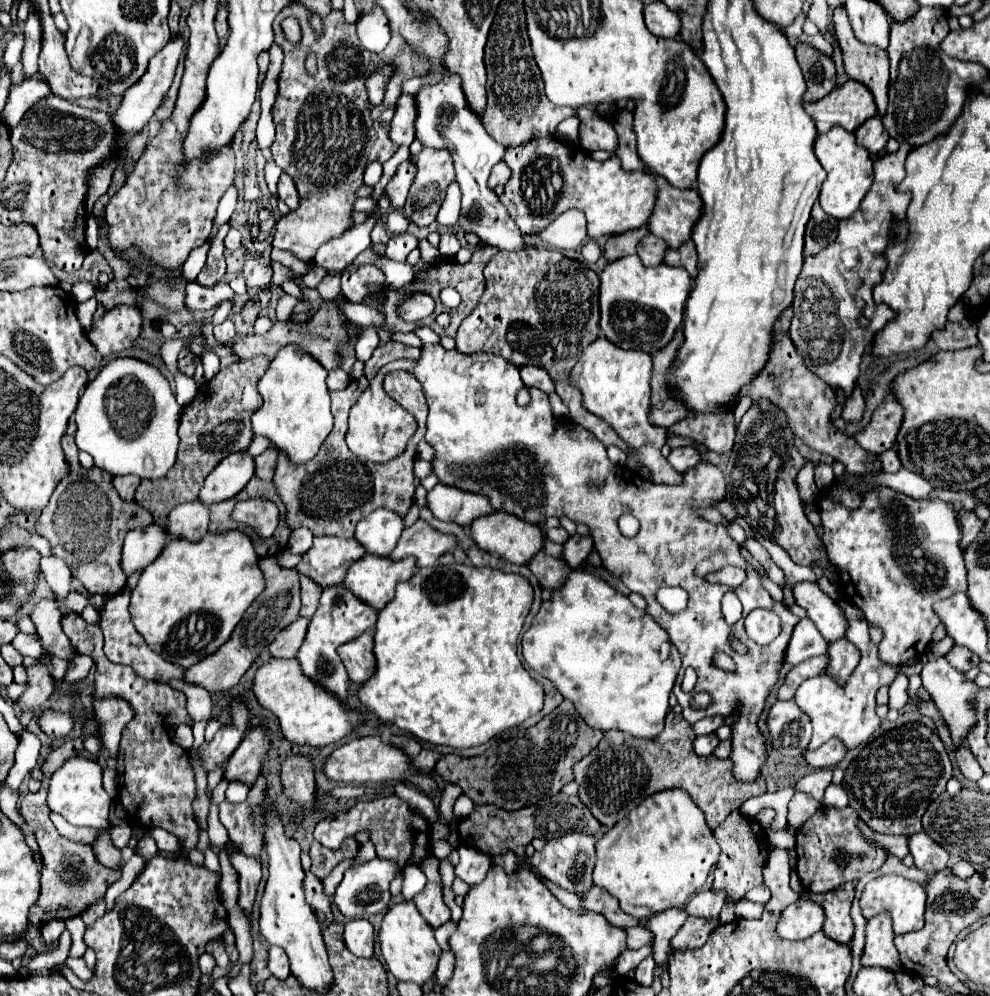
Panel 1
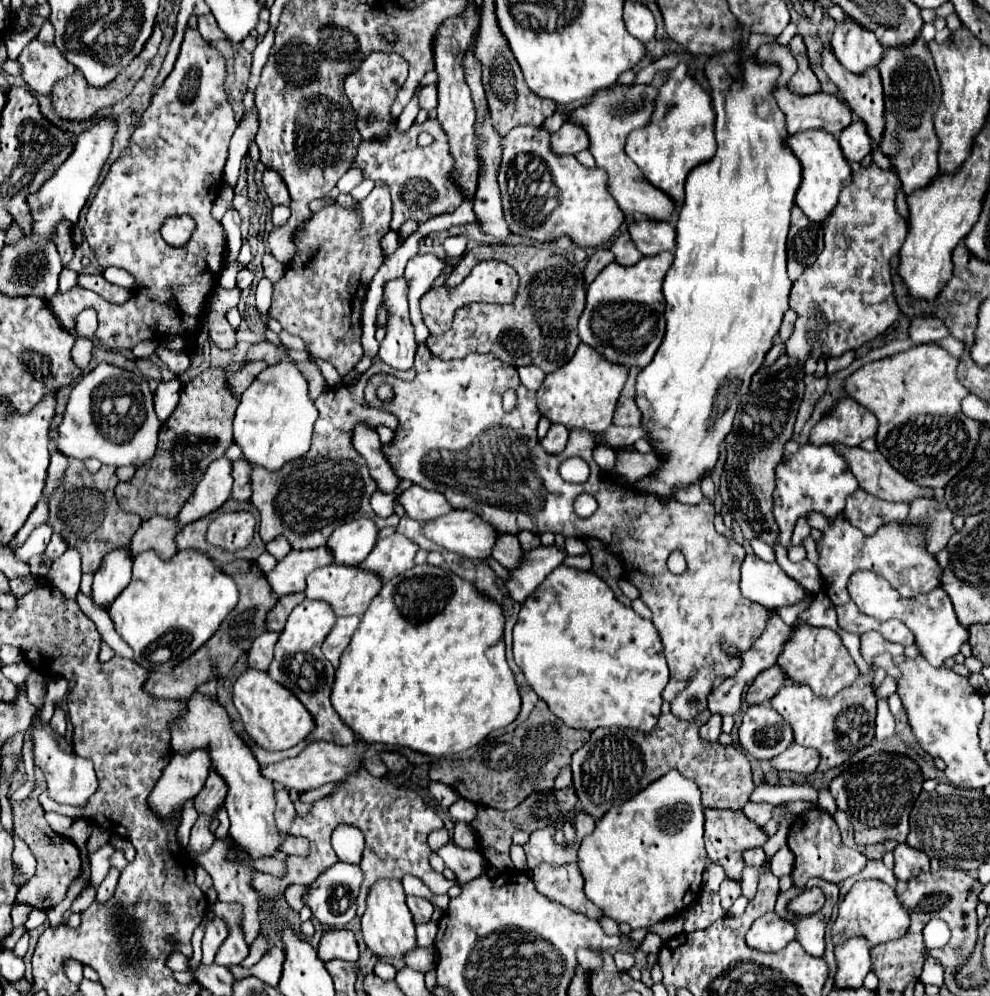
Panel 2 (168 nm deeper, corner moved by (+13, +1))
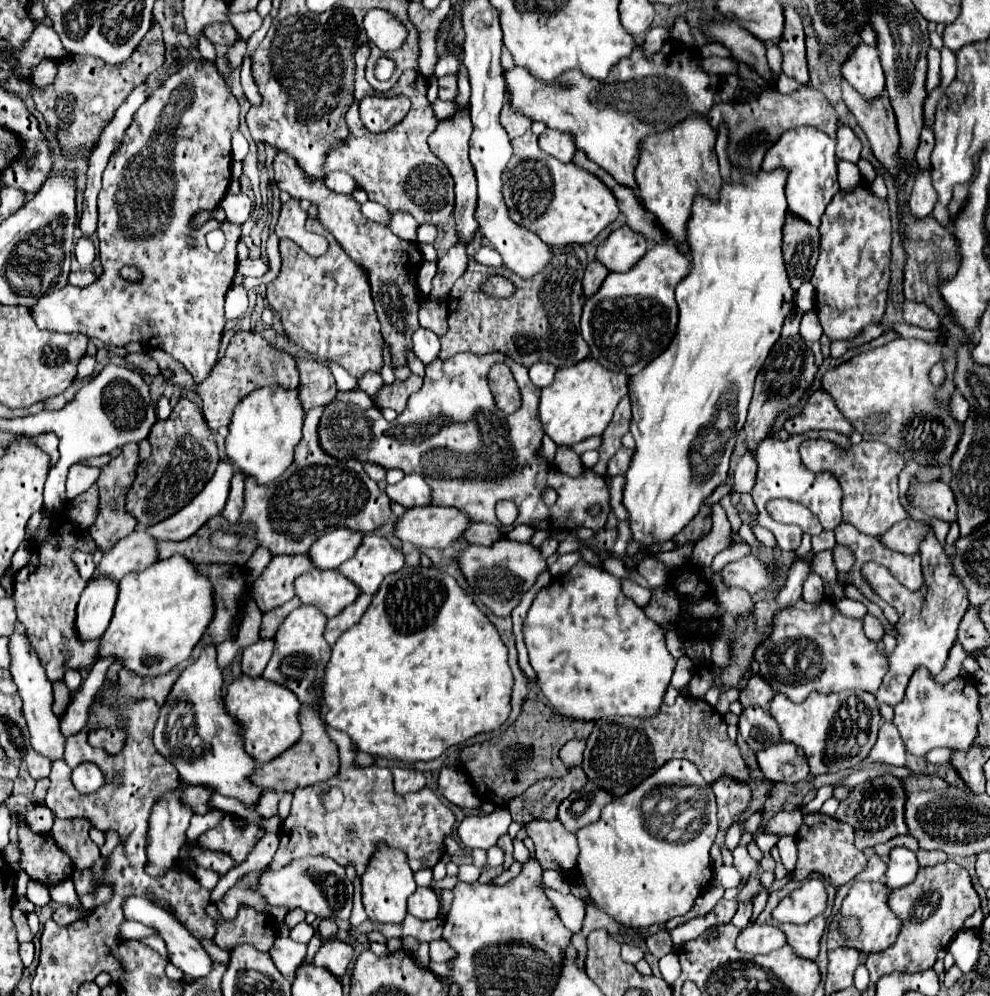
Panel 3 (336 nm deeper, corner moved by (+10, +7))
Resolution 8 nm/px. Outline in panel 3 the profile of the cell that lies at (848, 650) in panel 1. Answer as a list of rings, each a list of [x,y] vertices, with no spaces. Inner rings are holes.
[[[799,599],[793,605],[781,607],[771,623],[769,637],[757,645],[755,661],[759,663],[759,675],[771,685],[773,691],[787,695],[793,703],[801,703],[809,693],[841,693],[847,689],[861,689],[867,693],[877,693],[889,665],[883,651],[877,651],[877,643],[867,639],[861,619],[845,617],[831,599],[821,599],[817,603],[807,603]]]

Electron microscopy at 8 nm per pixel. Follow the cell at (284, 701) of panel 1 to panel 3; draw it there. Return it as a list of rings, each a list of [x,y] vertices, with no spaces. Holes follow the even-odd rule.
[[[241,675],[227,687],[225,711],[241,725],[243,749],[257,763],[267,763],[281,755],[283,751],[287,751],[293,743],[297,743],[297,739],[301,737],[297,709],[299,699],[295,697],[295,693],[289,693],[281,685],[273,685],[263,677],[253,679]]]

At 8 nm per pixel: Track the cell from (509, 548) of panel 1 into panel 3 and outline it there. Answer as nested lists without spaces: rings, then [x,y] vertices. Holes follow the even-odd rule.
[[[425,505],[405,509],[405,513],[395,519],[393,535],[417,547],[445,549],[455,539],[463,537],[469,523],[471,521],[459,509]]]

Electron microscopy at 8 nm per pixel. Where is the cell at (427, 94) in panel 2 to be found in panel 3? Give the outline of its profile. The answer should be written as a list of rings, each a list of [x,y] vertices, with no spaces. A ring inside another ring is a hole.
[[[457,75],[439,77],[439,99],[453,101],[457,95]]]

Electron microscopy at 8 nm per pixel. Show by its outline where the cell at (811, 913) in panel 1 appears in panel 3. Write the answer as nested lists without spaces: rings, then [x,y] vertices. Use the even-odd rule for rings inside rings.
[[[749,925],[745,927],[737,937],[737,949],[747,955],[759,955],[759,953],[771,953],[785,945],[785,935],[781,935],[781,929],[773,925]]]

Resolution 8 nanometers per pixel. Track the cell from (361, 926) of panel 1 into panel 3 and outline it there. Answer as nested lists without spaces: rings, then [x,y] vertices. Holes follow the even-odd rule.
[[[329,939],[329,941],[323,941],[321,949],[313,959],[313,965],[325,967],[335,977],[343,977],[351,957],[353,957],[353,947],[349,943],[343,943],[339,939]]]

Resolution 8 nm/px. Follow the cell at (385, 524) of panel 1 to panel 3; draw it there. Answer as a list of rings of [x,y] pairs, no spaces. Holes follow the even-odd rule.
[[[335,529],[333,533],[321,535],[307,551],[313,557],[313,565],[317,569],[337,569],[345,559],[353,557],[357,545],[361,545],[361,533],[353,533],[349,529]]]

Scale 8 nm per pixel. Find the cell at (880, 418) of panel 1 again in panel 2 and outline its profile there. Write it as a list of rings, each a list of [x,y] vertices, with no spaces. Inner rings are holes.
[[[854,399],[840,401],[838,407],[826,415],[810,435],[810,443],[844,443],[844,445],[860,445],[862,441],[876,437],[878,419],[864,405]]]

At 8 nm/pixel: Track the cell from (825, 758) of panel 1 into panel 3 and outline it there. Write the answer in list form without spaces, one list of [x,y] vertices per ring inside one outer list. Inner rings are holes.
[[[785,741],[759,751],[757,763],[763,775],[775,783],[797,783],[809,775],[805,753],[801,753],[797,745],[789,745]]]

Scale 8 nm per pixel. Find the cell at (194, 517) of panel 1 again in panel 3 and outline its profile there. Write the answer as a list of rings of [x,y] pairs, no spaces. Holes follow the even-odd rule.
[[[133,531],[129,537],[117,541],[117,545],[103,555],[93,579],[107,577],[121,581],[129,573],[141,573],[157,561],[157,541],[145,531]]]

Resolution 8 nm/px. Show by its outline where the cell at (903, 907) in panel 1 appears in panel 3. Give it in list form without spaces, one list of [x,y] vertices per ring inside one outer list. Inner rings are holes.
[[[859,881],[851,887],[849,895],[843,899],[843,907],[839,911],[839,917],[857,917],[859,919],[859,935],[855,939],[847,941],[847,947],[853,947],[865,955],[883,951],[893,945],[897,939],[897,933],[901,929],[901,921],[893,917],[893,911],[887,907],[887,895],[889,891],[885,889],[885,883],[869,883],[869,881]]]

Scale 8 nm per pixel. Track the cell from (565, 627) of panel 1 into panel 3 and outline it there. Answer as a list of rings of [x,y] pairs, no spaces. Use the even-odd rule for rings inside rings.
[[[583,559],[577,561],[569,573],[553,577],[551,585],[541,589],[525,617],[523,633],[543,695],[559,713],[585,721],[613,715],[651,717],[663,703],[665,689],[669,687],[677,663],[667,651],[665,631],[651,621],[633,599],[623,595],[619,577]]]

